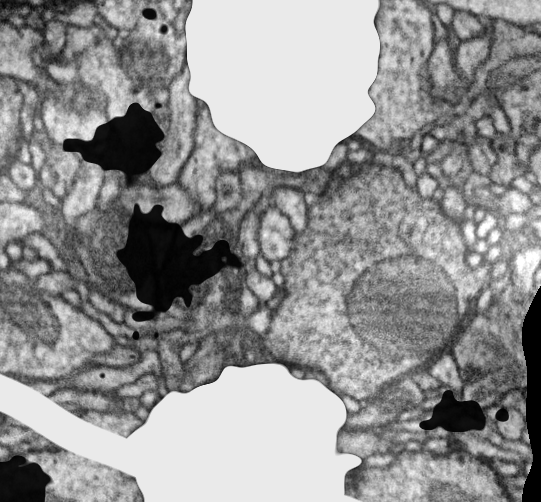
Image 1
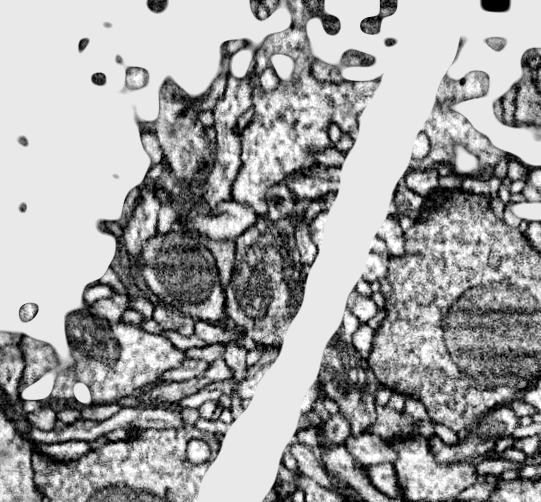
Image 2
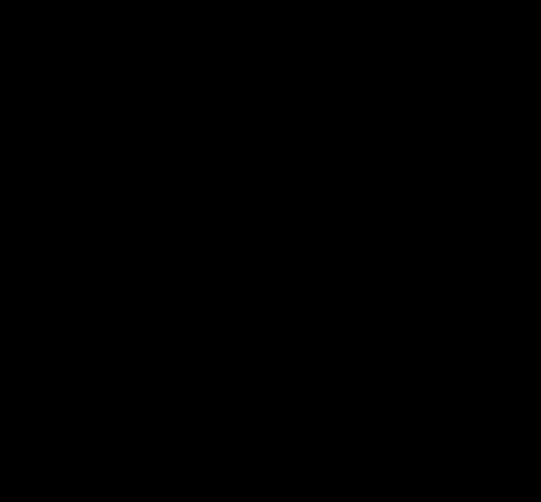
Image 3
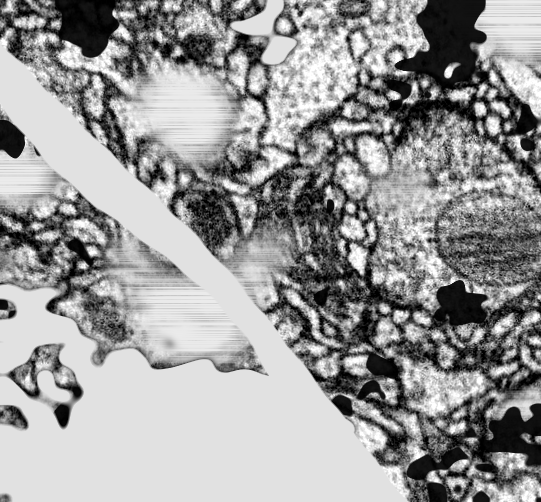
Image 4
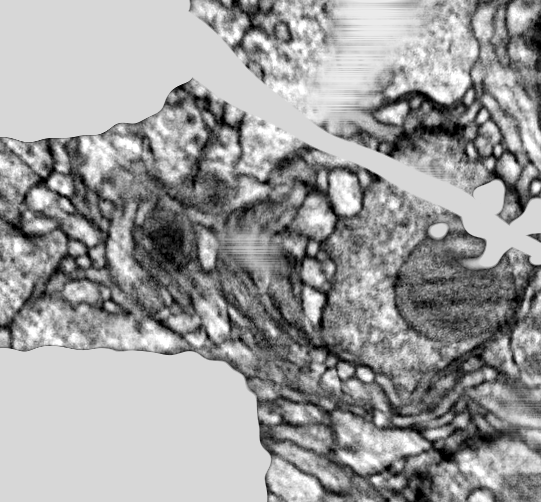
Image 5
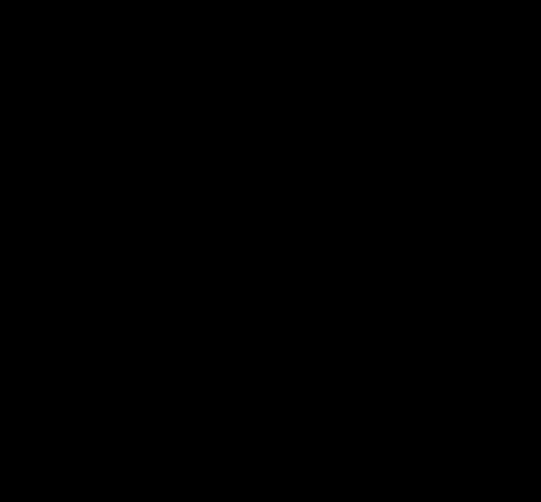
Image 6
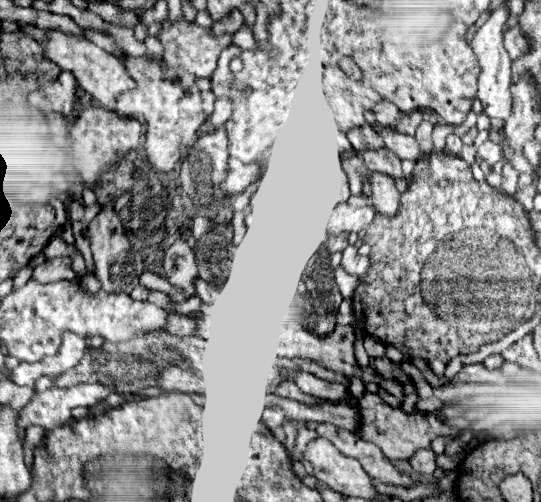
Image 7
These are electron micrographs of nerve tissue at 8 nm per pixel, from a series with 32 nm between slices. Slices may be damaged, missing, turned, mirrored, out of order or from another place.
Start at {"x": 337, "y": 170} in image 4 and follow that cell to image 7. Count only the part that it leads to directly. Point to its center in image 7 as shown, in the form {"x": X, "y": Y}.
{"x": 356, "y": 215}

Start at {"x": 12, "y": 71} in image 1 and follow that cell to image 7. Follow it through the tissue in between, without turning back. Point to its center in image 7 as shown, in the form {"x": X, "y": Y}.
{"x": 100, "y": 73}

